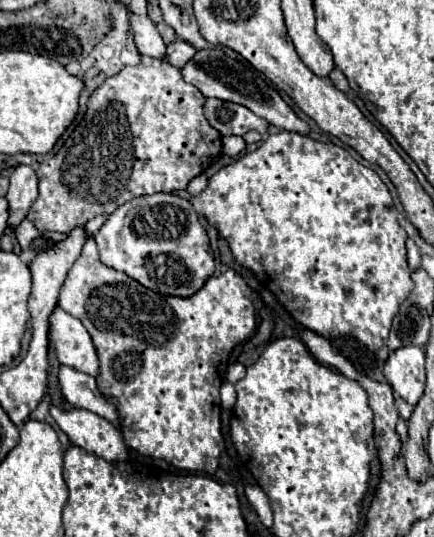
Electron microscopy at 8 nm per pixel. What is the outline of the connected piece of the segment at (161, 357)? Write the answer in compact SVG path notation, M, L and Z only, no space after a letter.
M93 239L83 247L79 261L69 271L61 289L59 307L77 317L89 331L97 349L101 371L97 375L103 397L115 405L121 433L127 445L143 457L165 459L169 465L185 471L215 473L224 440L221 432L221 401L219 387L223 383L223 367L233 347L249 339L255 331L255 307L249 297L249 287L233 269L211 277L195 297L165 297L145 289L135 279L115 271L99 261L99 251Z

